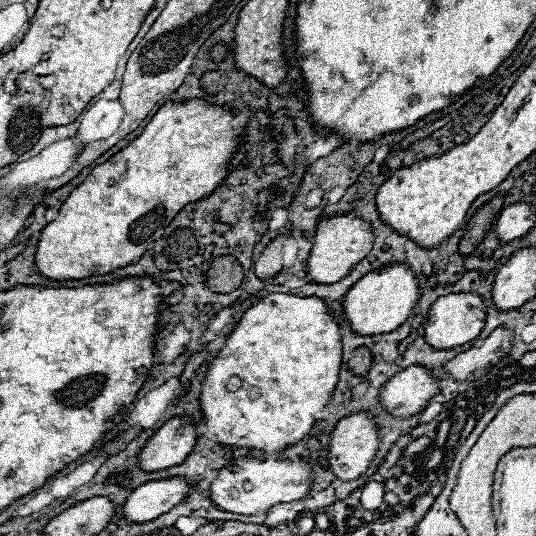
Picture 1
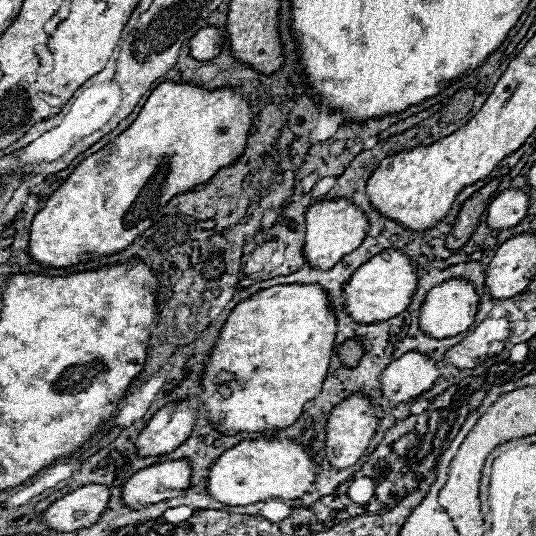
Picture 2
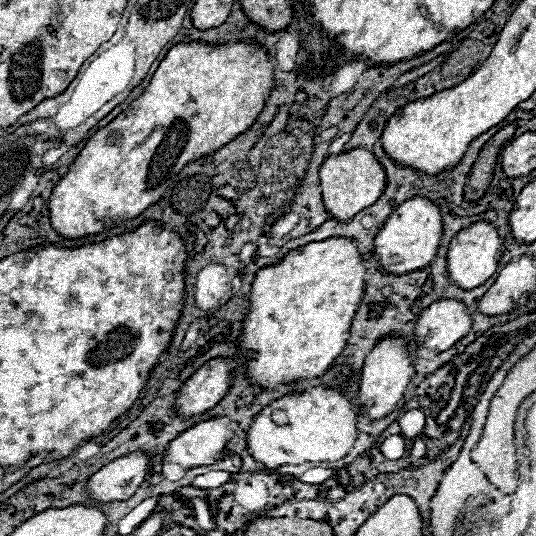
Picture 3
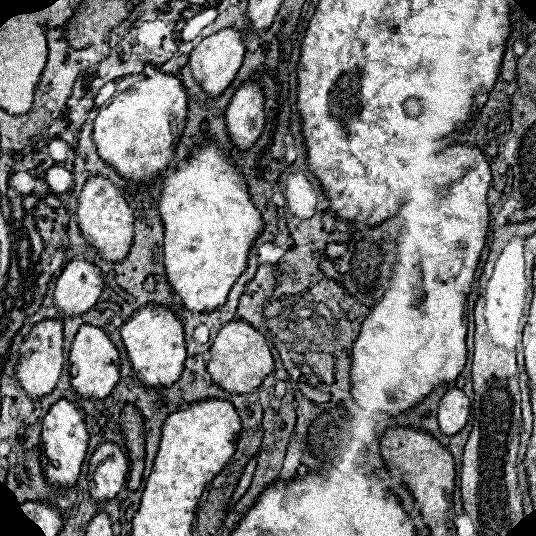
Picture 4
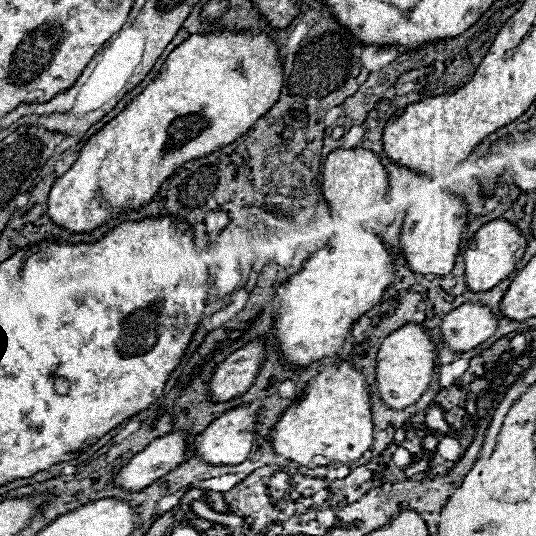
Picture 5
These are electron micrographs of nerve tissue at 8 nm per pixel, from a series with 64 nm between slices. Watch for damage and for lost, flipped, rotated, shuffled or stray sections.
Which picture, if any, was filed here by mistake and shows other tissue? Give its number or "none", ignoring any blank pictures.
none

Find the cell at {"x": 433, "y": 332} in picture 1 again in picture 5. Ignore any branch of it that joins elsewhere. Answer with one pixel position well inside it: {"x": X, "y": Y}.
{"x": 496, "y": 249}

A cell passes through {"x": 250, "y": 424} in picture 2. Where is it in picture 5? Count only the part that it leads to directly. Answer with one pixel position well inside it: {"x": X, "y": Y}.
{"x": 315, "y": 310}

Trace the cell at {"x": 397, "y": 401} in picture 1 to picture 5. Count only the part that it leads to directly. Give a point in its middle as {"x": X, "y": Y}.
{"x": 472, "y": 324}

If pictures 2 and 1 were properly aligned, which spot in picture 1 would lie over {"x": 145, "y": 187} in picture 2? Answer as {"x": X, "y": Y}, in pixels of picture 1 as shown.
{"x": 156, "y": 195}

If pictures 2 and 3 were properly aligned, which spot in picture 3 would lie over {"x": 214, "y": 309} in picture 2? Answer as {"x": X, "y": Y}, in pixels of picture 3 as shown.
{"x": 235, "y": 275}

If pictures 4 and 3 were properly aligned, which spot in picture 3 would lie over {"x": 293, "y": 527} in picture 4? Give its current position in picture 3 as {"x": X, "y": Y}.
{"x": 399, "y": 5}

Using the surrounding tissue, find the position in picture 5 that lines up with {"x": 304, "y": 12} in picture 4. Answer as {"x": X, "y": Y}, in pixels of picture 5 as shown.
{"x": 120, "y": 436}

